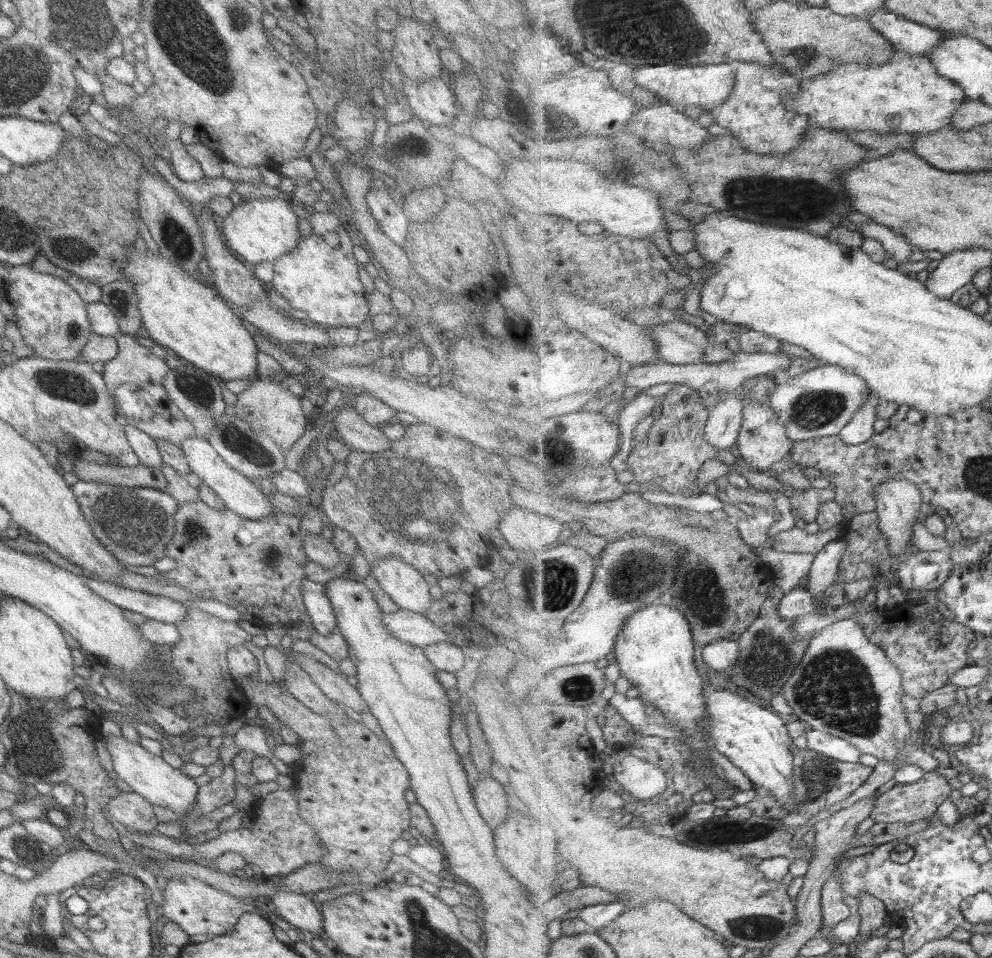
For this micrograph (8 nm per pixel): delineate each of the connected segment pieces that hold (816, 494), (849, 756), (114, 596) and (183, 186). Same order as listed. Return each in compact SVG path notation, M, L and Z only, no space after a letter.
M834 486L831 490L815 490L811 488L807 492L791 492L785 490L782 492L790 501L792 506L792 514L795 517L801 518L804 523L808 524L817 520L819 510L822 504L834 501L837 498L837 490Z
M815 729L809 731L809 734L806 734L806 738L807 747L811 750L816 750L824 758L830 757L831 759L851 764L859 764L861 762L862 750L844 738Z
M85 577L84 581L97 596L111 601L111 604L135 612L145 617L165 624L175 624L185 619L185 612L189 608L181 603L163 598L161 596L149 595L139 591L126 589L123 586L105 584L91 578Z
M151 158L151 164L155 170L164 178L164 181L181 198L189 201L197 208L202 207L205 202L217 198L217 196L228 197L234 191L233 182L225 177L199 179L195 182L180 181L172 172L172 168L167 160L162 158Z

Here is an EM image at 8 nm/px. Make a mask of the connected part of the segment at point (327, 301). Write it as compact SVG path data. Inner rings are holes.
M335 230L339 247L329 247L320 236L301 237L297 246L272 262L271 286L291 309L301 310L307 315L306 322L322 329L339 326L357 327L367 318L366 296L358 279L358 265L354 259L347 231Z

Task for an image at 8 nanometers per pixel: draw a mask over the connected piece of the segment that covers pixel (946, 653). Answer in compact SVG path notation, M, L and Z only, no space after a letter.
M864 597L863 599L857 599L853 601L852 603L848 602L849 604L852 604L852 606L855 607L857 613L851 617L855 622L859 622L860 626L864 628L864 632L866 635L868 635L869 640L871 642L876 643L879 645L885 652L889 655L889 658L892 659L894 663L896 663L897 668L902 672L903 678L904 678L904 689L906 694L909 694L913 698L923 698L924 696L927 696L928 692L933 692L934 690L939 690L940 688L943 688L944 686L947 686L950 684L952 676L954 674L957 674L960 670L963 670L969 664L969 655L967 655L967 648L969 648L969 644L975 640L975 631L971 630L971 628L968 628L967 626L964 626L963 624L957 622L957 620L954 620L951 622L951 620L947 620L941 612L937 612L935 606L931 606L928 602L921 603L919 606L917 604L909 604L909 606L906 606L905 608L877 608L875 605L872 597Z

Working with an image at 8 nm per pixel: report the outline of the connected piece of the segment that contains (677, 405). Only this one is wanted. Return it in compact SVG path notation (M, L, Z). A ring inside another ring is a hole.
M675 385L667 392L665 402L662 404L662 413L654 421L648 437L641 442L637 442L638 445L633 448L625 461L630 467L629 470L635 476L634 482L641 486L638 491L641 495L645 494L645 492L667 492L671 495L681 494L681 496L701 496L703 494L703 491L699 493L696 488L701 466L707 460L712 460L719 456L719 449L708 441L707 435L704 433L709 415L710 410L704 403L702 395L693 387Z

